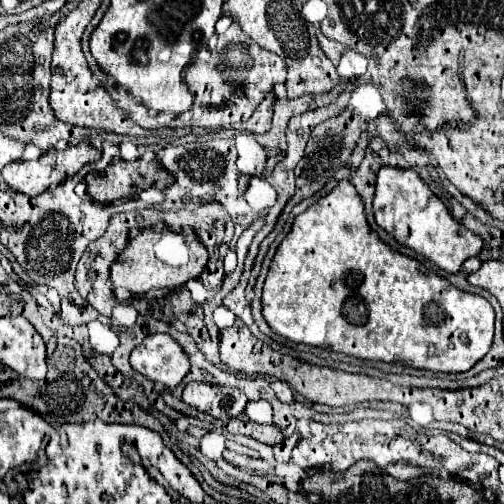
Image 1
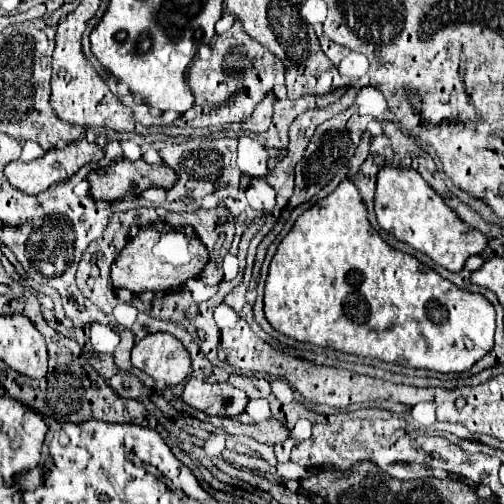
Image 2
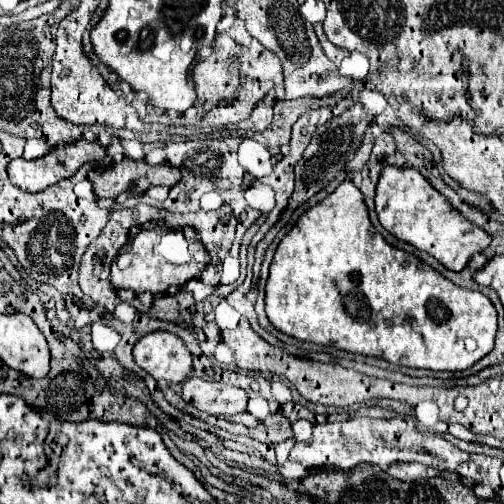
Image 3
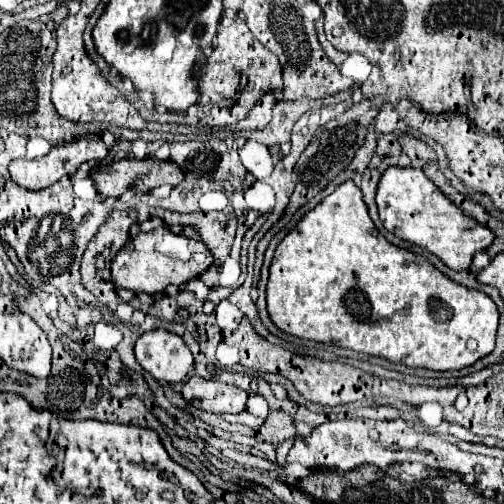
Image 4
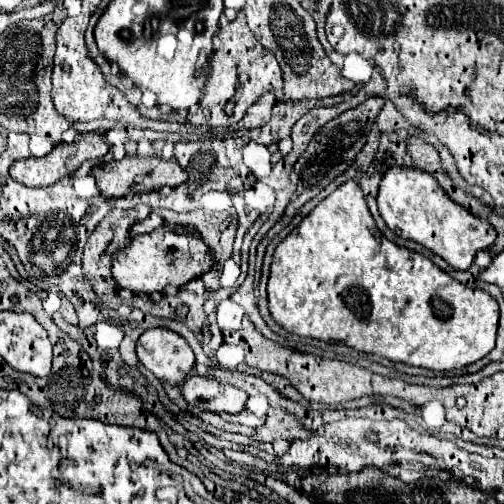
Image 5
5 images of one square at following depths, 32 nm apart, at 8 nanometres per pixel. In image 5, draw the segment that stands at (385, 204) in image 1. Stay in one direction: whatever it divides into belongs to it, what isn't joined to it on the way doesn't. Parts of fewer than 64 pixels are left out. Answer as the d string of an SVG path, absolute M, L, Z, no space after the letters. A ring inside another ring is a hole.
M392 166L382 176L376 200L380 216L396 236L422 244L446 260L454 270L468 270L476 252L494 244L496 232L492 226L452 202L448 194L438 186L438 182L422 170Z

